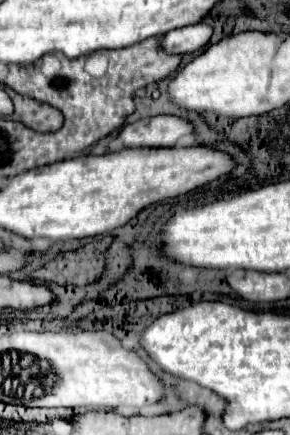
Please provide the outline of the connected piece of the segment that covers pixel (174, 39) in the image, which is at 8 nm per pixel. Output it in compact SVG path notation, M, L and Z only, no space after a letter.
M193 24L185 28L171 30L161 36L159 48L167 54L189 54L203 48L211 38L211 28L207 24Z

